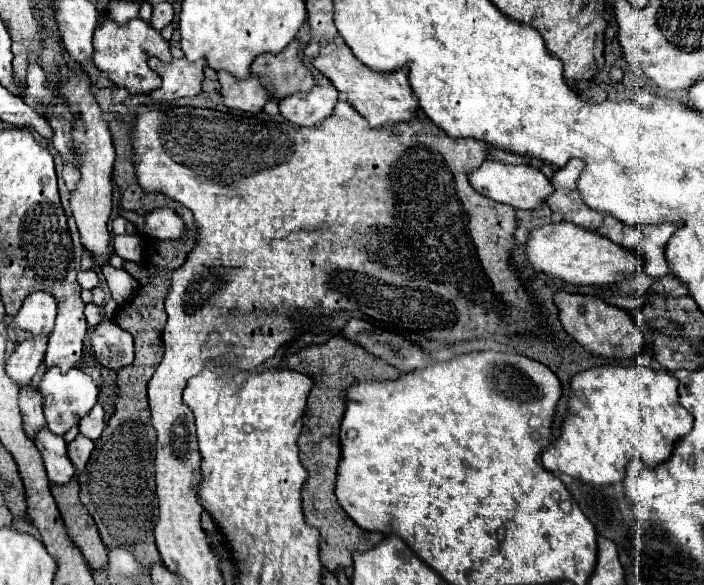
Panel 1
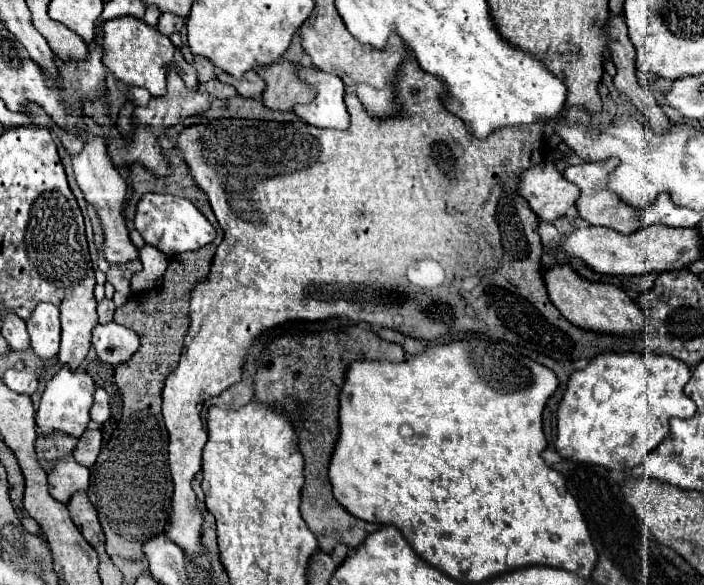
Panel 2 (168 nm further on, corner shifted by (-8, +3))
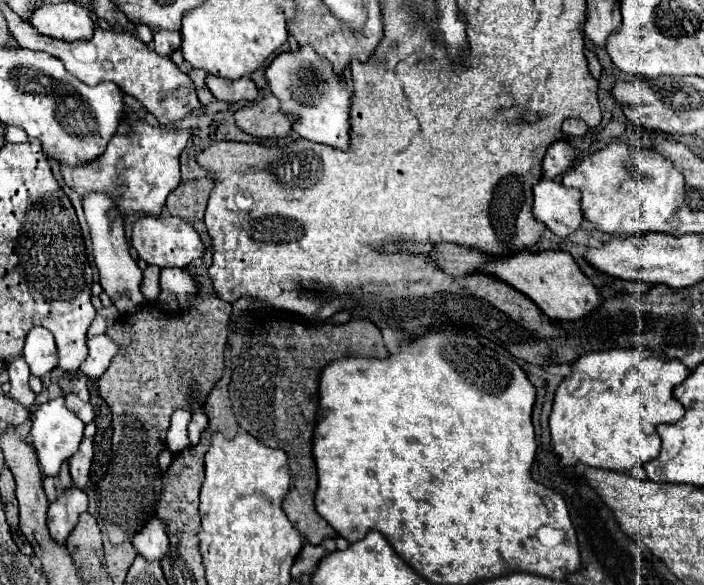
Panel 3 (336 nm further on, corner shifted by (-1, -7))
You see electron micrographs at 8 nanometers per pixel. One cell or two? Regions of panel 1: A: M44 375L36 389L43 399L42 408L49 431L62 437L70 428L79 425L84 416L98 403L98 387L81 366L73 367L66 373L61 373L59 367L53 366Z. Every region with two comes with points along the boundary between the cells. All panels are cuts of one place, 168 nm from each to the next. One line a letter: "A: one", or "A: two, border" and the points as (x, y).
A: one

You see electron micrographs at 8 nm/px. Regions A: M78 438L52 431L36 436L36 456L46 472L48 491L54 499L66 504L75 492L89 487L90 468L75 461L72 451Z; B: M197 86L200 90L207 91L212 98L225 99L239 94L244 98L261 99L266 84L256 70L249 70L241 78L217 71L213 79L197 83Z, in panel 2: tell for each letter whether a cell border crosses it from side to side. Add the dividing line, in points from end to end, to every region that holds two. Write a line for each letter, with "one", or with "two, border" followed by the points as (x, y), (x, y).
A: two, border (71, 453), (69, 452), (56, 459), (47, 472)
B: two, border (217, 75), (220, 81), (230, 84), (237, 93)

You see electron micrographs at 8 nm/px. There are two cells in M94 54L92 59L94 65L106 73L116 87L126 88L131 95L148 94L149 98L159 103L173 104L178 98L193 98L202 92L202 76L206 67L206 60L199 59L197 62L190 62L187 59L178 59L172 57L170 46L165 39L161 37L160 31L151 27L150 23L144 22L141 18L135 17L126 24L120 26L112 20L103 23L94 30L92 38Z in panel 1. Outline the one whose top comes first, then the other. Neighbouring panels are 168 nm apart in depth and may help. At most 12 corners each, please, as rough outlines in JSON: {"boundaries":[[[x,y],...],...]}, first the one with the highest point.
{"boundaries":[[[135,17],[94,30],[94,65],[131,95],[162,86],[148,59],[172,61],[160,31]],[[152,57],[162,86],[149,98],[173,104],[202,92],[206,60]]]}

